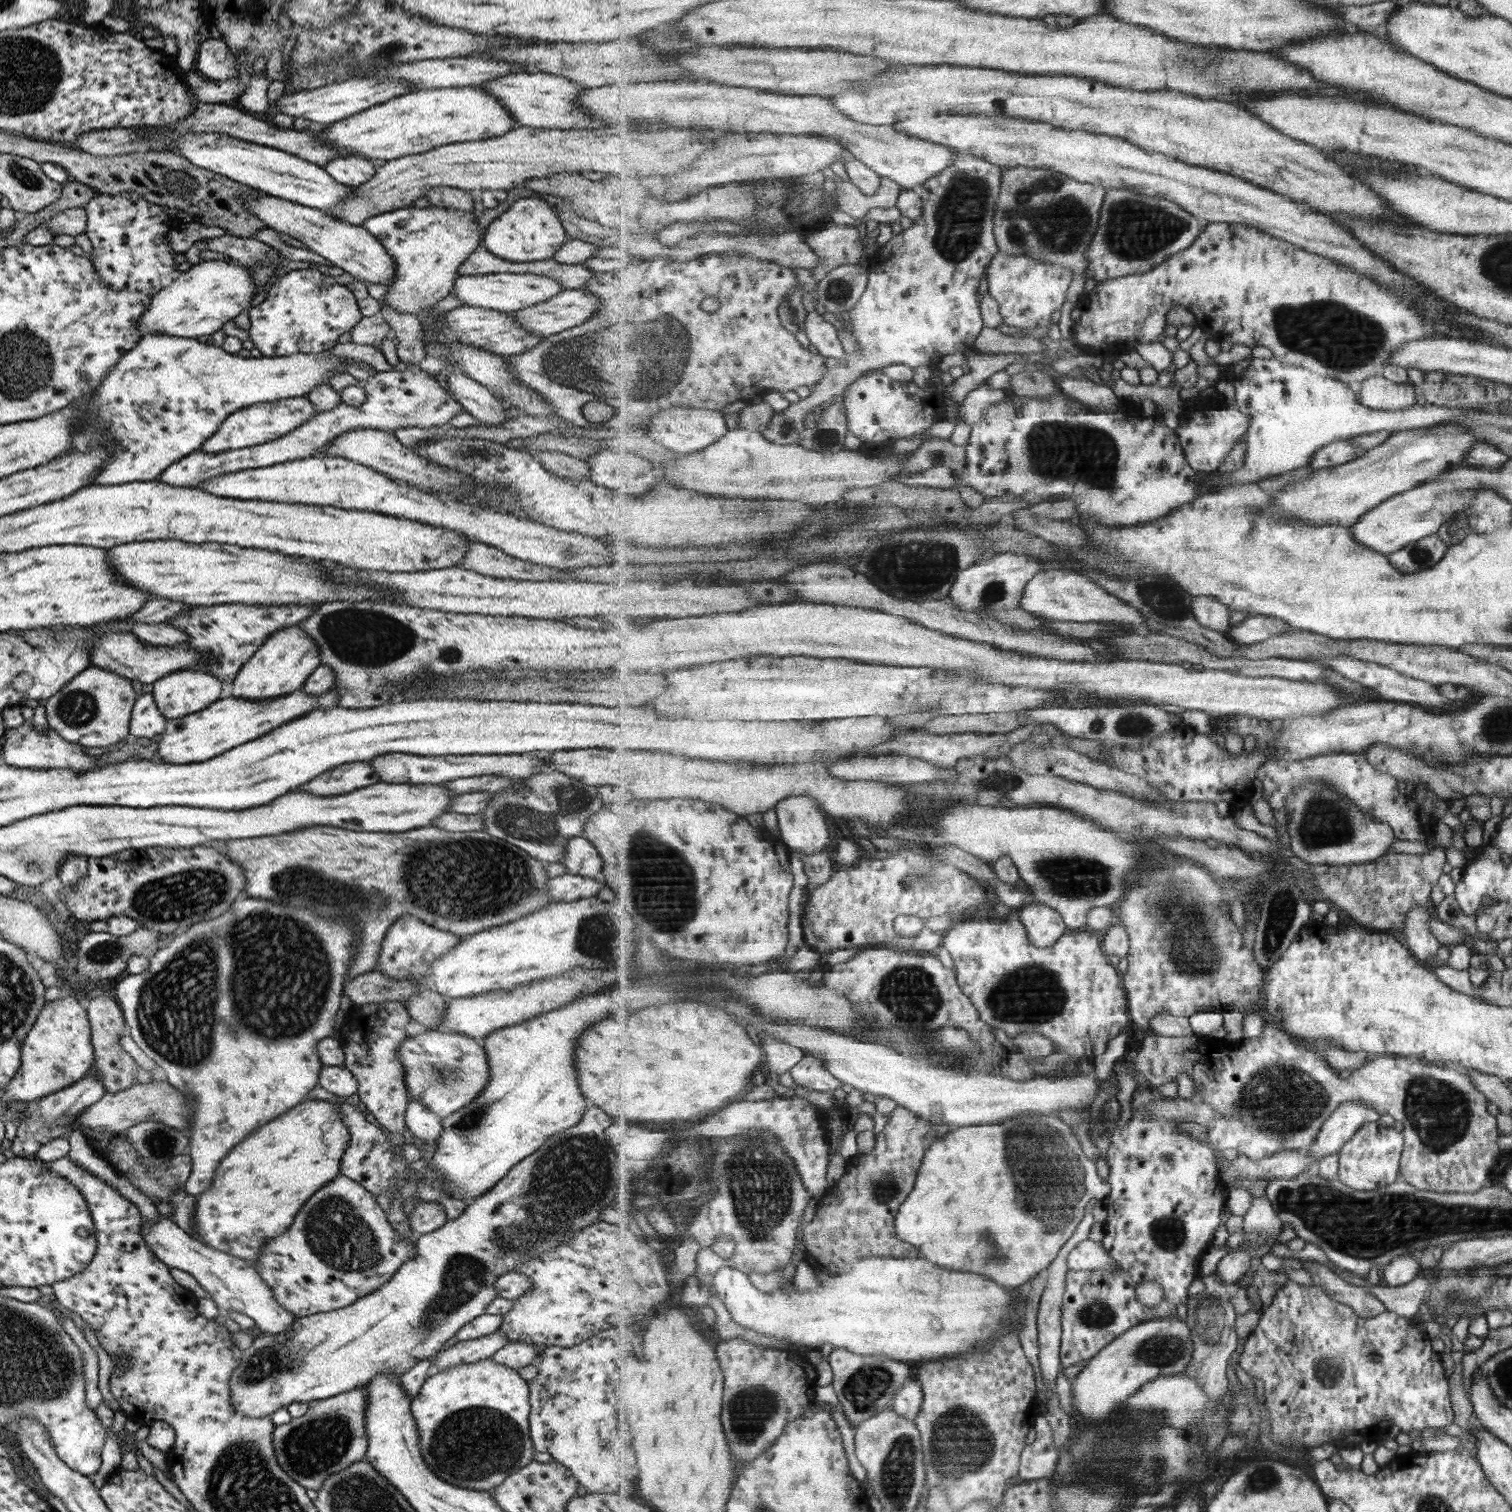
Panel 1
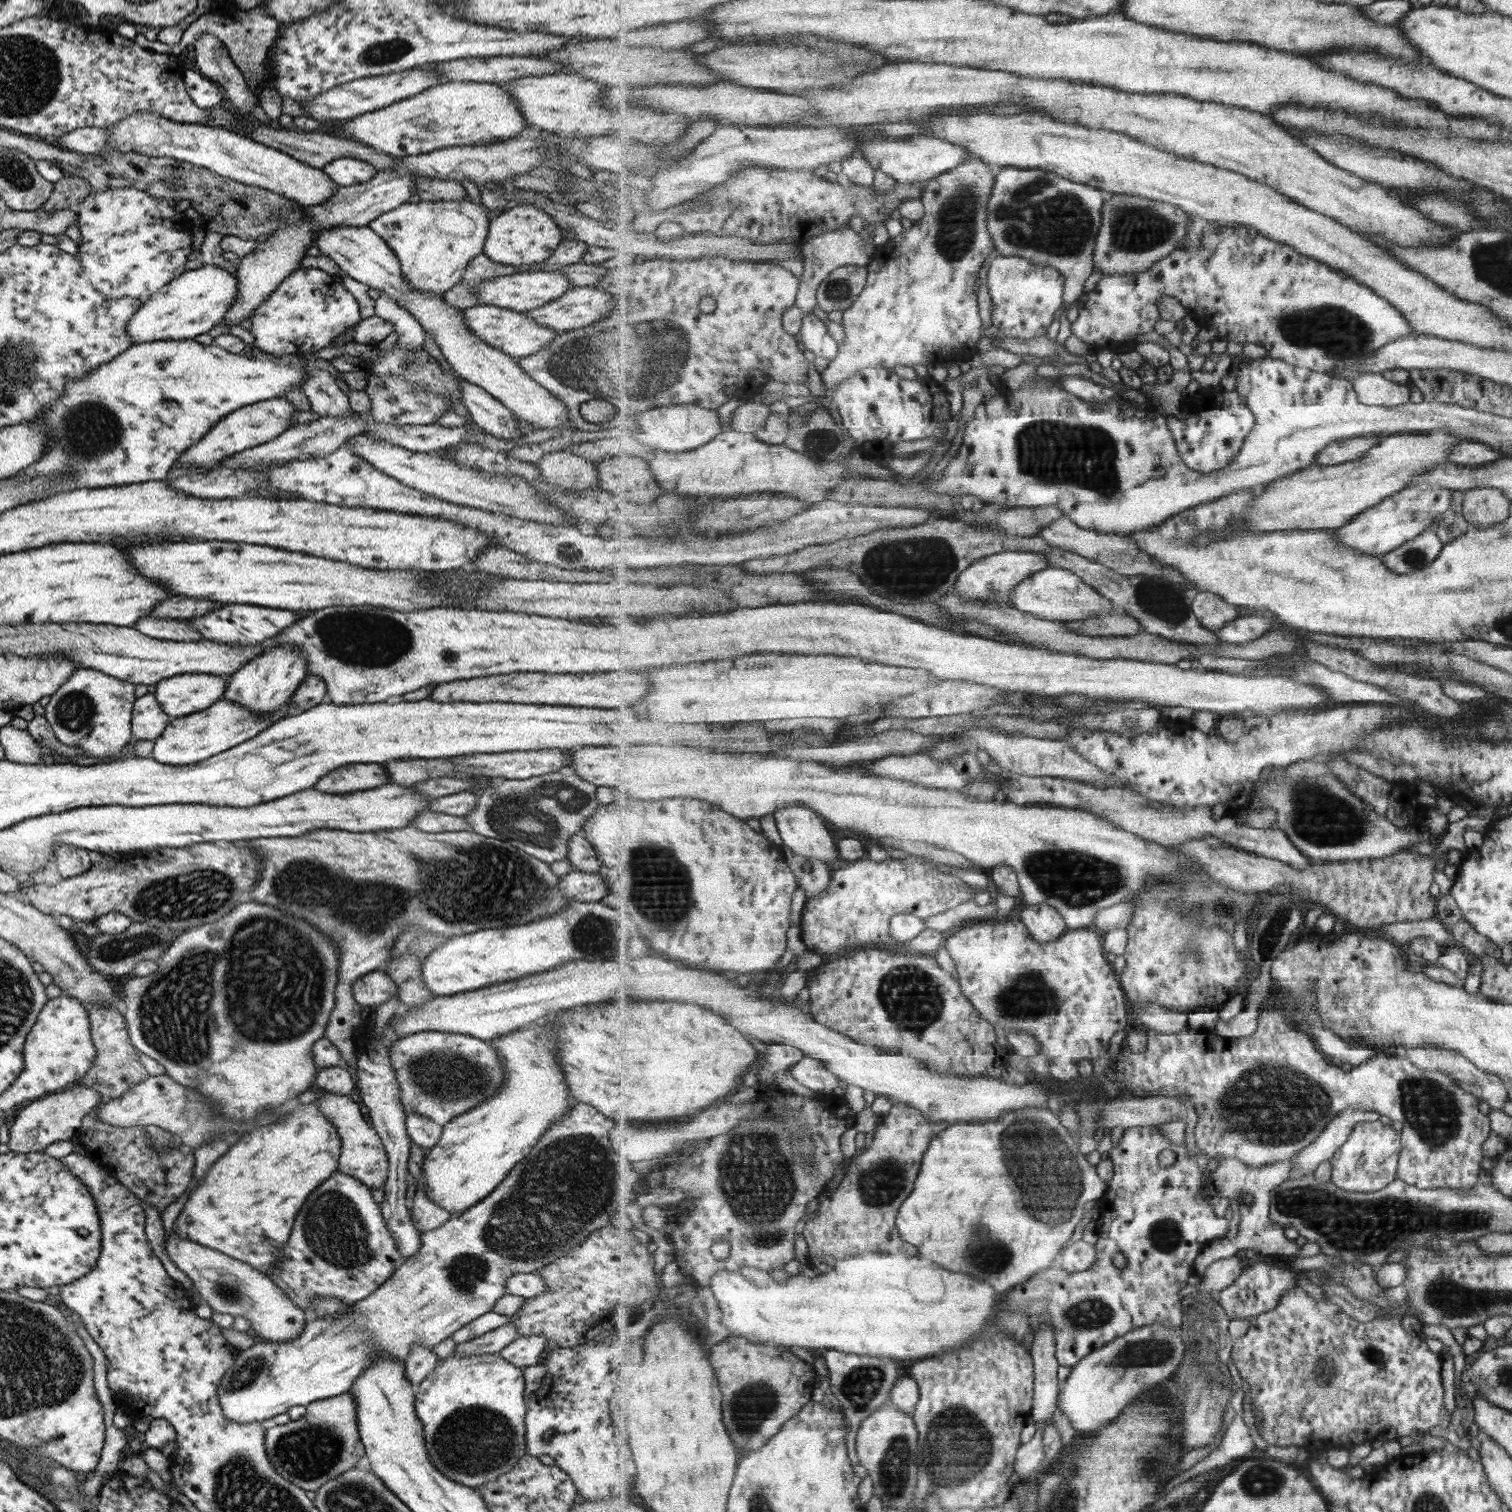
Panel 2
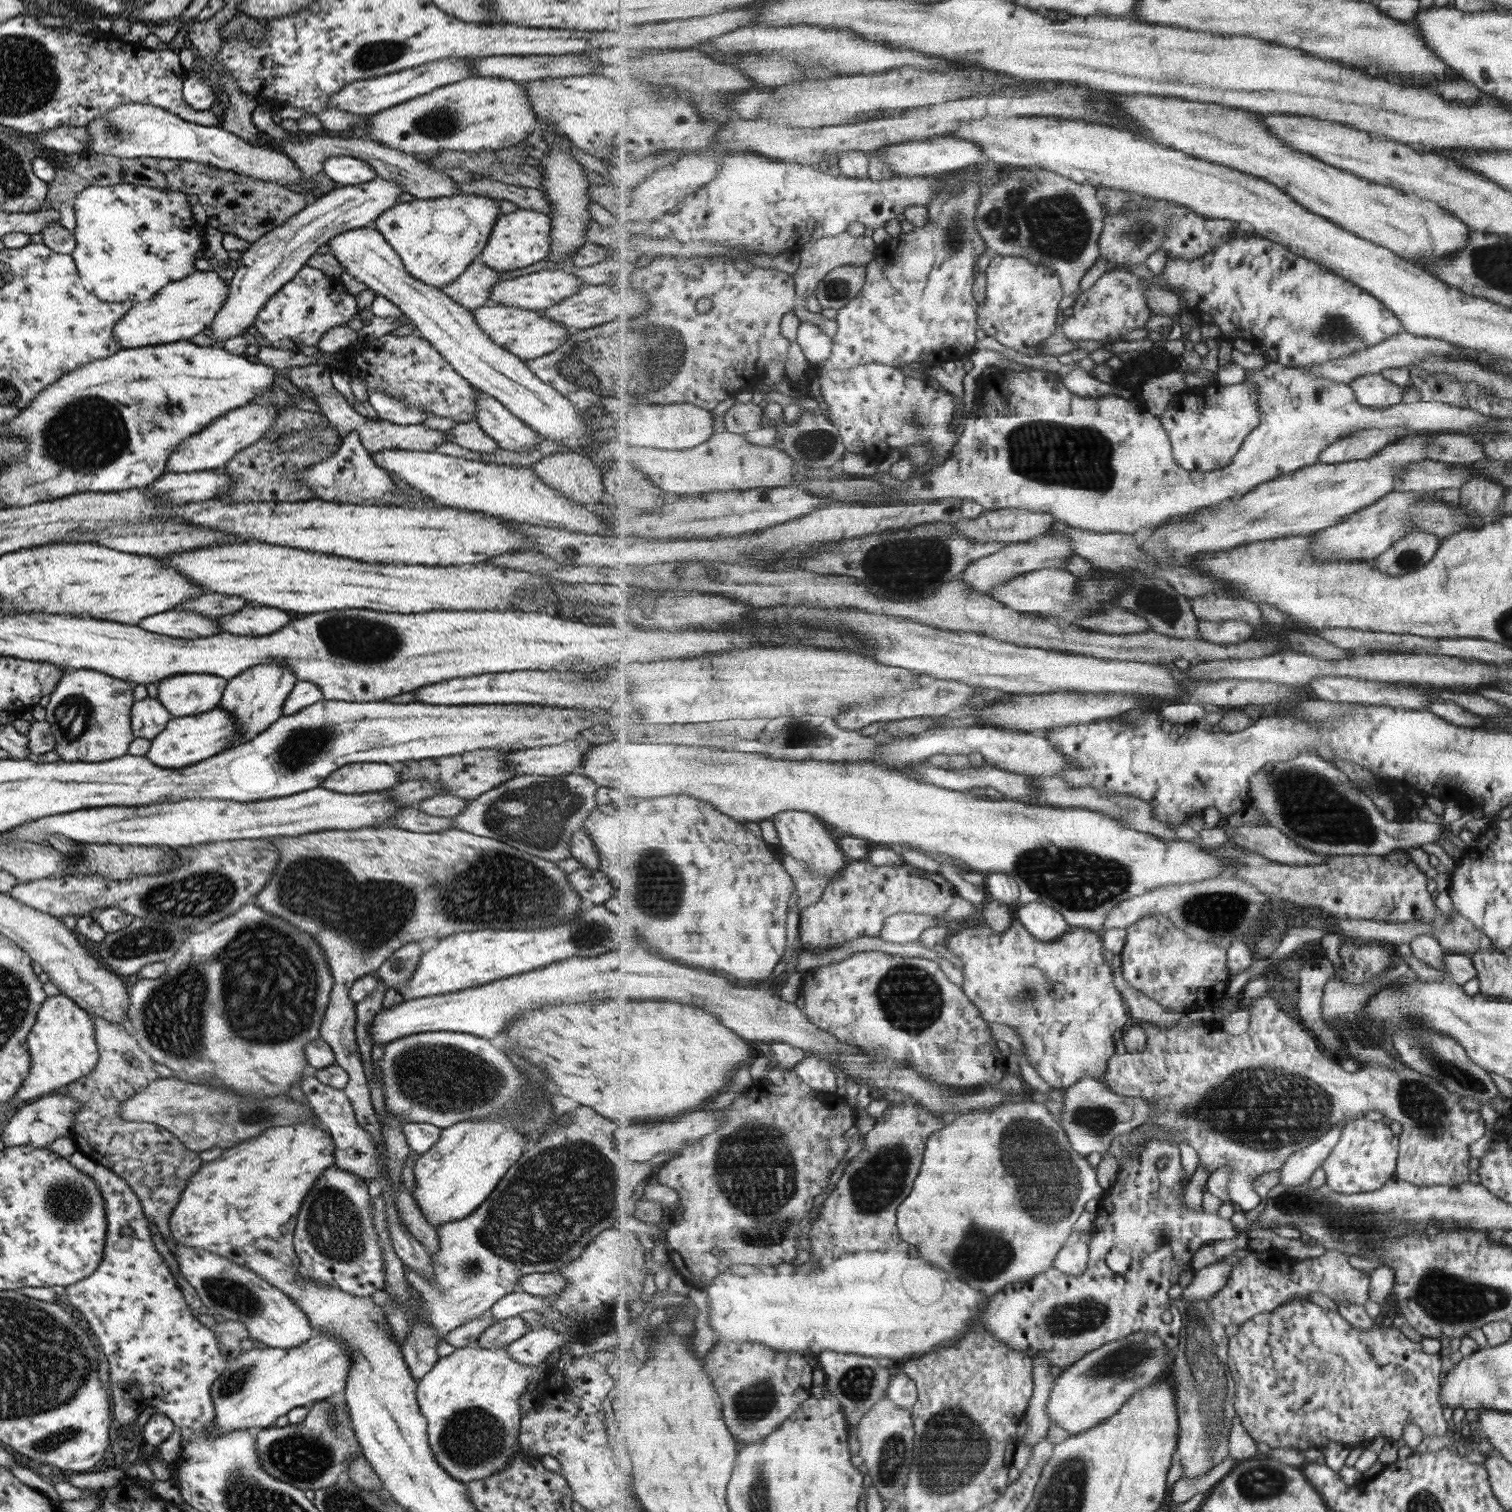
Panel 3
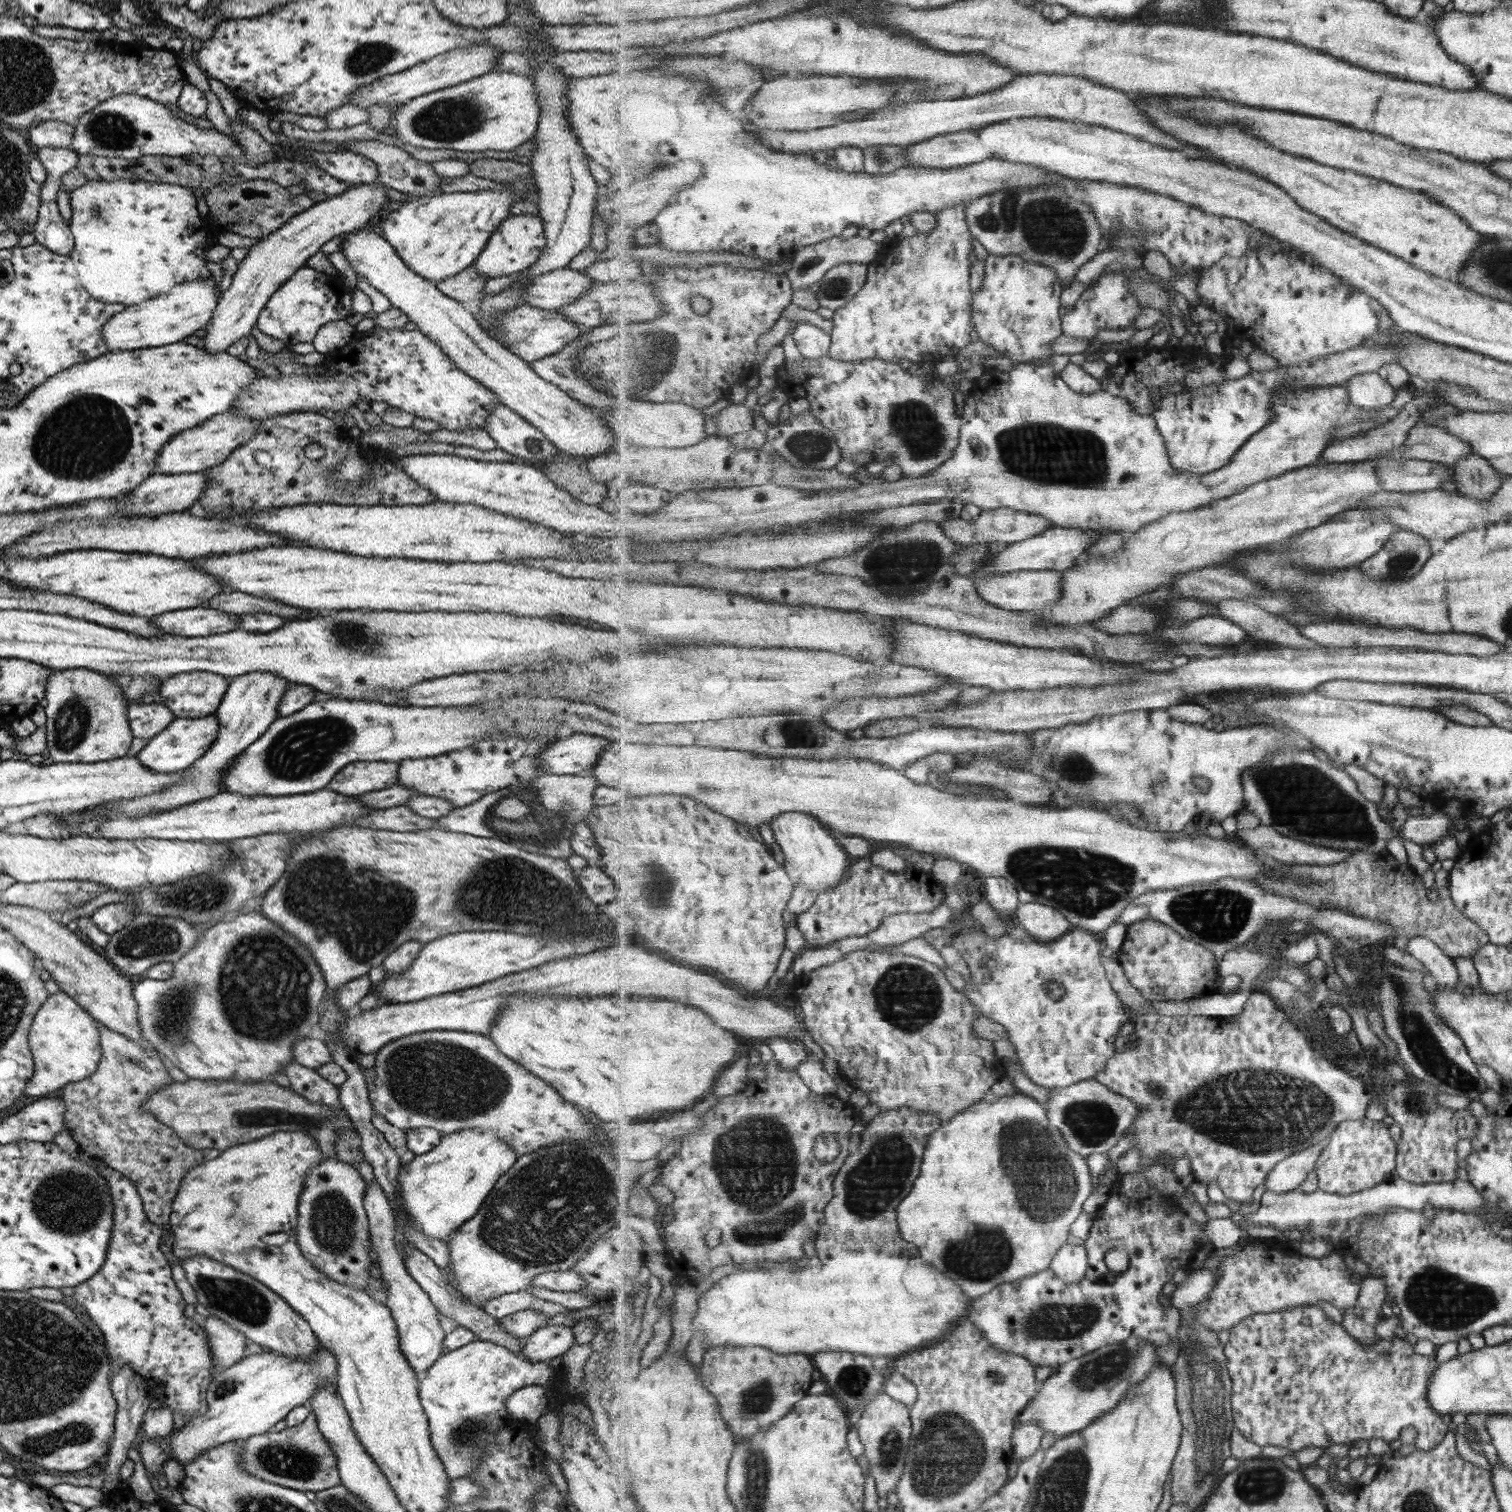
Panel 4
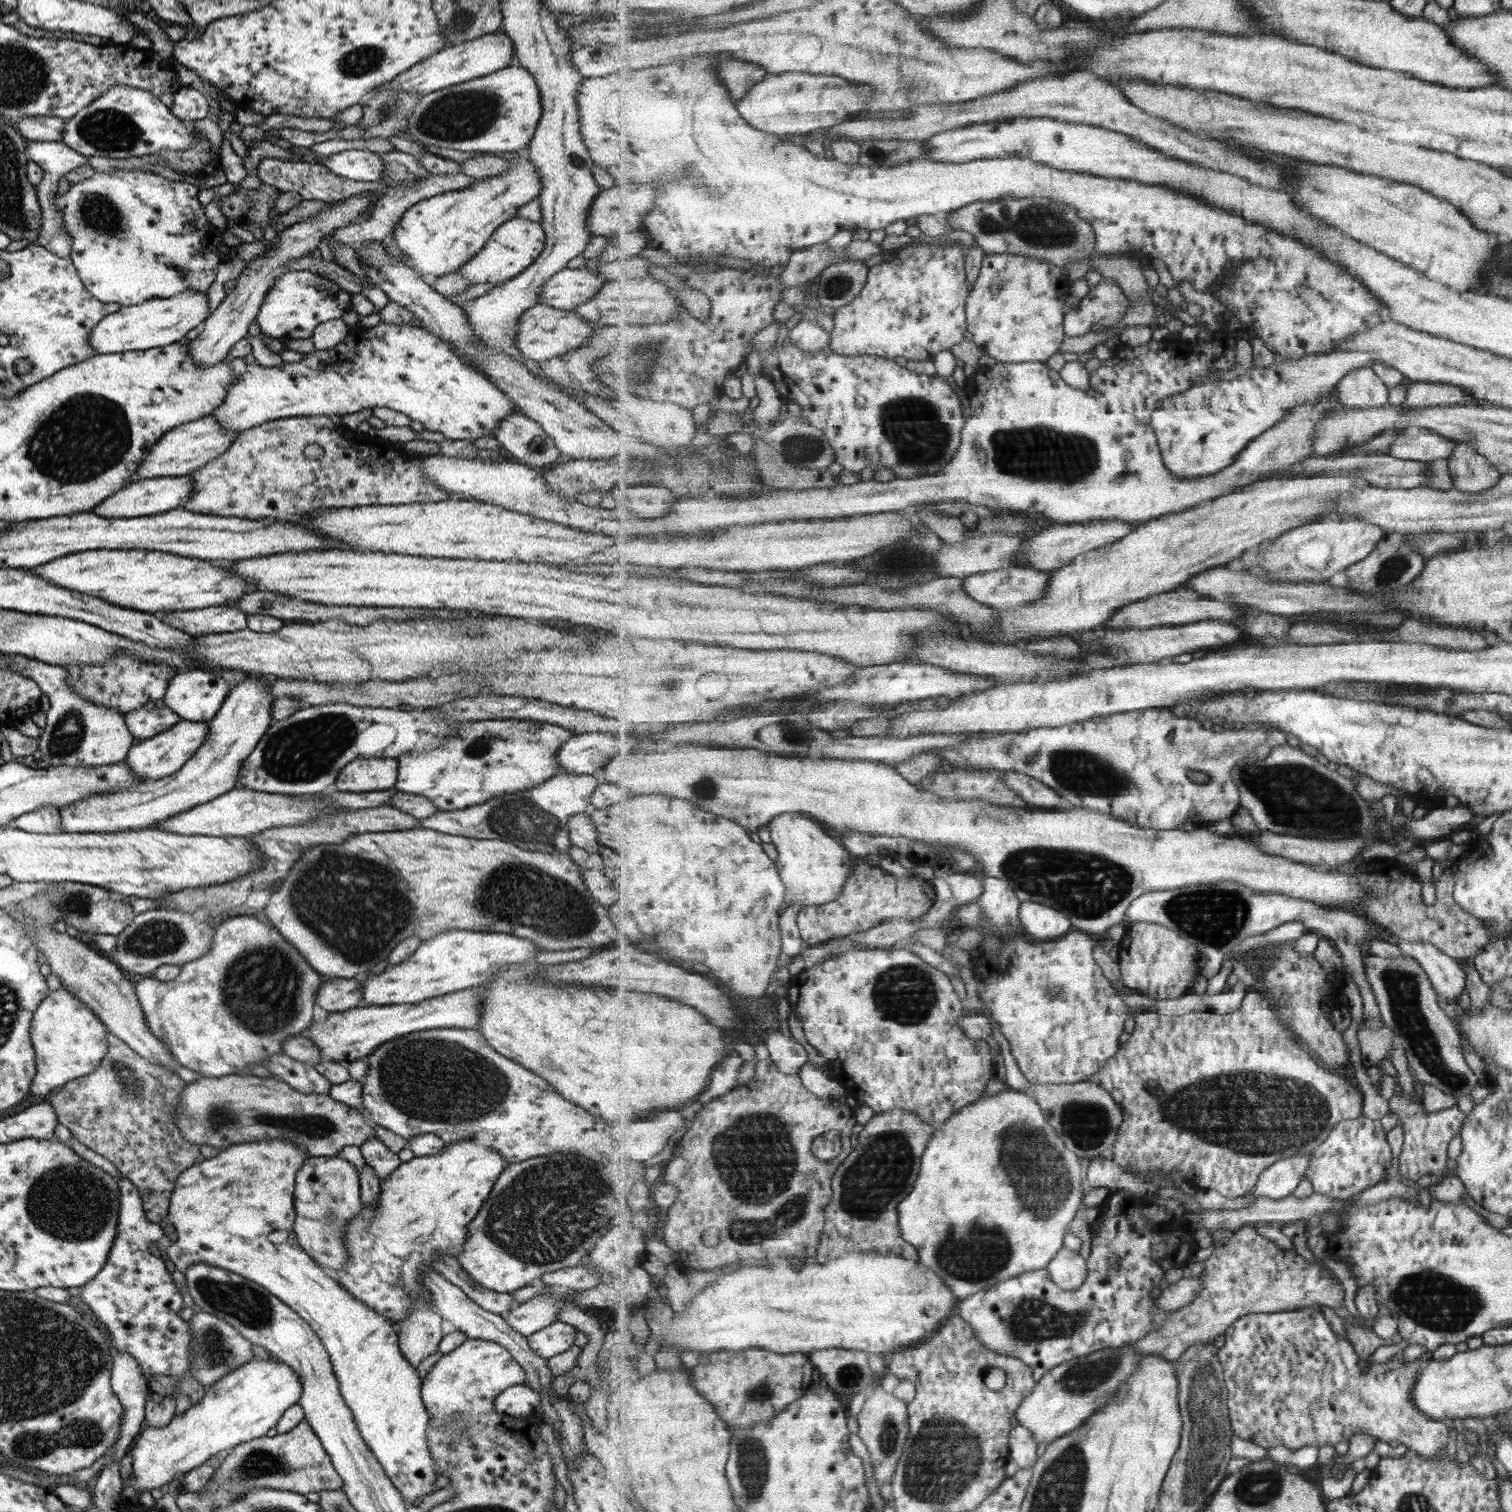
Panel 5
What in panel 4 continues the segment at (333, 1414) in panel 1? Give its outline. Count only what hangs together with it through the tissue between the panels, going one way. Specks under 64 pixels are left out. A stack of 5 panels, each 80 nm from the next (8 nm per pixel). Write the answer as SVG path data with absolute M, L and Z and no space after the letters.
M311 1413L297 1426L284 1427L278 1432L269 1430L246 1438L242 1443L240 1465L258 1479L301 1492L311 1490L316 1493L340 1484L334 1450L318 1431L315 1415Z

